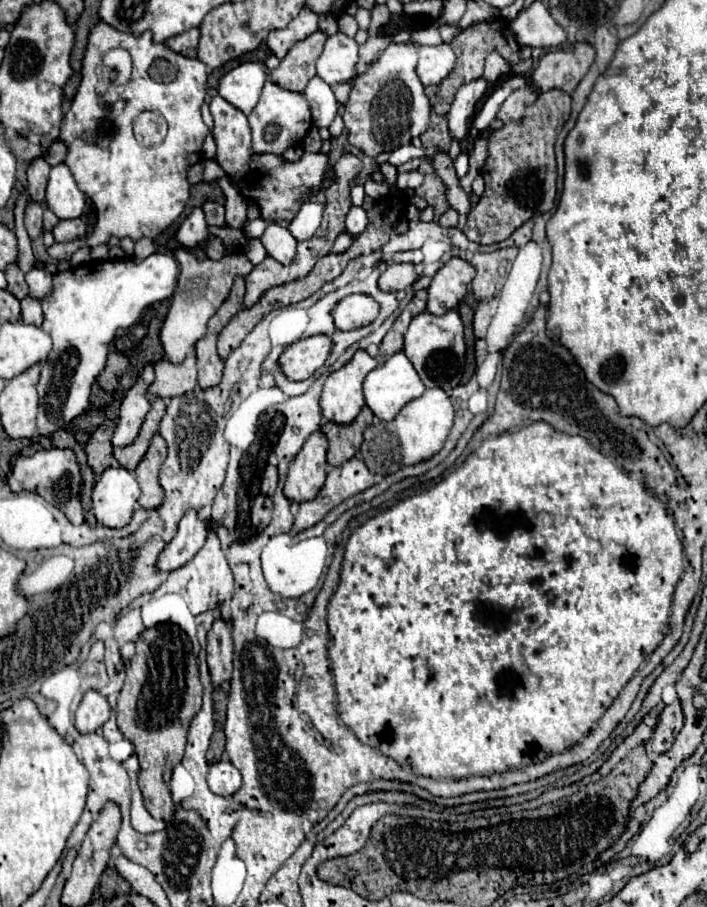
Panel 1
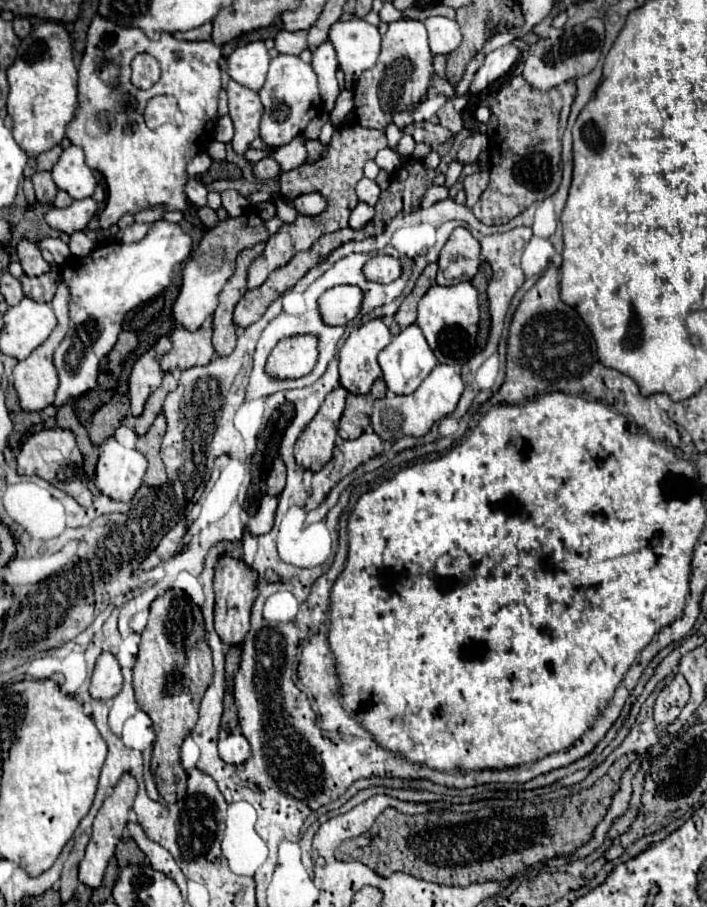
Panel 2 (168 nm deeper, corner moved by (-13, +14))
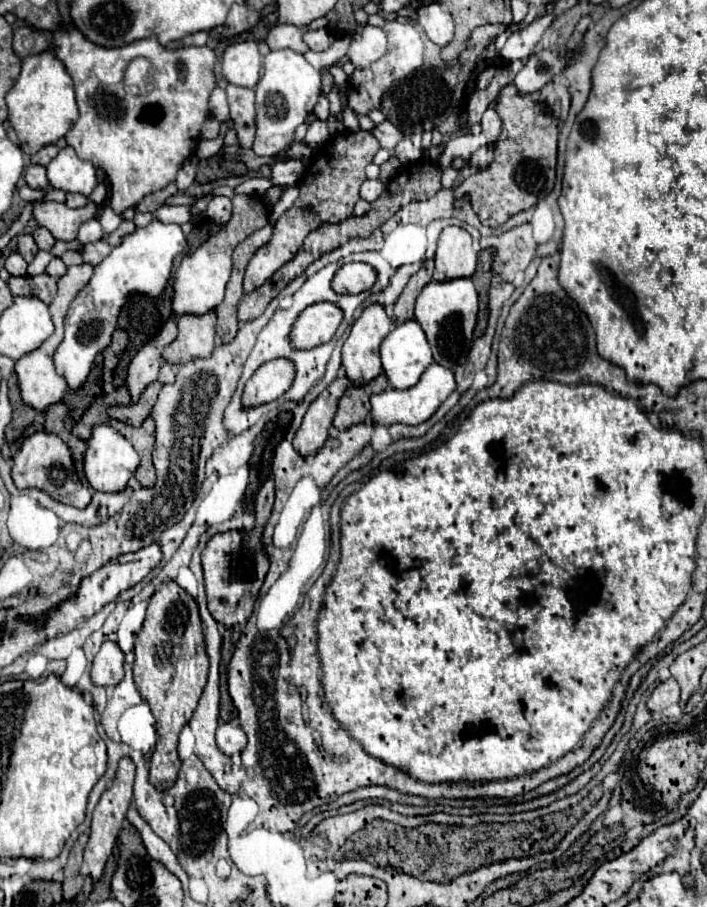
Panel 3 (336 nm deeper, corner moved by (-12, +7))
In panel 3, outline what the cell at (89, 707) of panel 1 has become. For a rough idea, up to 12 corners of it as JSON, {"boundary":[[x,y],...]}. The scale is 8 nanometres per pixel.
{"boundary":[[103,643],[91,665],[97,687],[115,687],[123,677],[123,651]]}

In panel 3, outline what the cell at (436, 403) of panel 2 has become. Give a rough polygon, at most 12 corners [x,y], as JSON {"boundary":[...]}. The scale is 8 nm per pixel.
{"boundary":[[431,363],[413,389],[371,397],[375,425],[421,425],[457,389]]}

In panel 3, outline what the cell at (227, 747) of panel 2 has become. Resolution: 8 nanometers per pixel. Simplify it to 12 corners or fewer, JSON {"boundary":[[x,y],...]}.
{"boundary":[[217,727],[217,747],[227,757],[239,755],[247,745],[241,727]]}

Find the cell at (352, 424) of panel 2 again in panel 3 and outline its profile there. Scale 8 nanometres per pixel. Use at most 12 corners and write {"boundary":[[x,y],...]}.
{"boundary":[[385,373],[345,391],[333,425],[349,429],[369,415],[369,397],[389,387]]}

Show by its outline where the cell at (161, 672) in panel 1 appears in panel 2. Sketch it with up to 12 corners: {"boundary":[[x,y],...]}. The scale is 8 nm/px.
{"boundary":[[178,588],[150,606],[134,692],[156,732],[152,776],[186,794],[180,744],[212,682],[200,608]]}

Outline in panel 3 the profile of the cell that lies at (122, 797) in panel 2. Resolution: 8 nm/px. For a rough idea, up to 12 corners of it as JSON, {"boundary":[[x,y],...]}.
{"boundary":[[121,759],[93,811],[81,875],[97,881],[131,805],[135,765]]}

